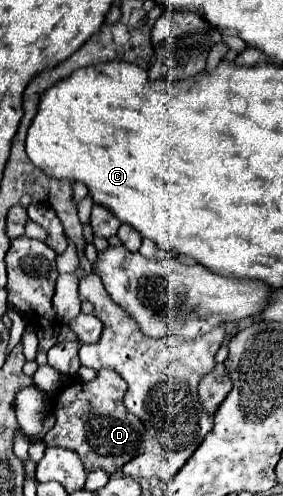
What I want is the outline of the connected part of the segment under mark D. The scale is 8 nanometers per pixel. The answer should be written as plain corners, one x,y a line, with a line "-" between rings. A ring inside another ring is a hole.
103,369
97,373
97,379
91,383
71,381
59,391
53,415
57,417
51,433
45,435
47,447
67,447
79,453
83,467
105,469
107,473
115,473
127,461
141,455
145,451
143,435
145,427
139,417
131,415
123,405
123,395
127,391
127,383
119,377
119,373
111,369

